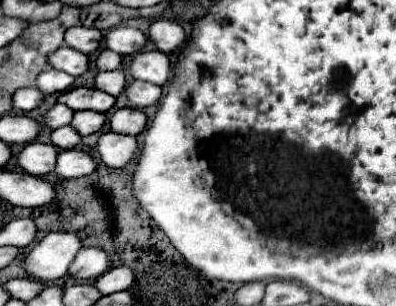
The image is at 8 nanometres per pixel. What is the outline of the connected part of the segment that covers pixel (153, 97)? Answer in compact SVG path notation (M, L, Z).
M133 81L131 85L125 87L125 93L127 93L129 105L137 107L137 109L157 105L157 101L161 99L161 87L147 83L147 81Z

